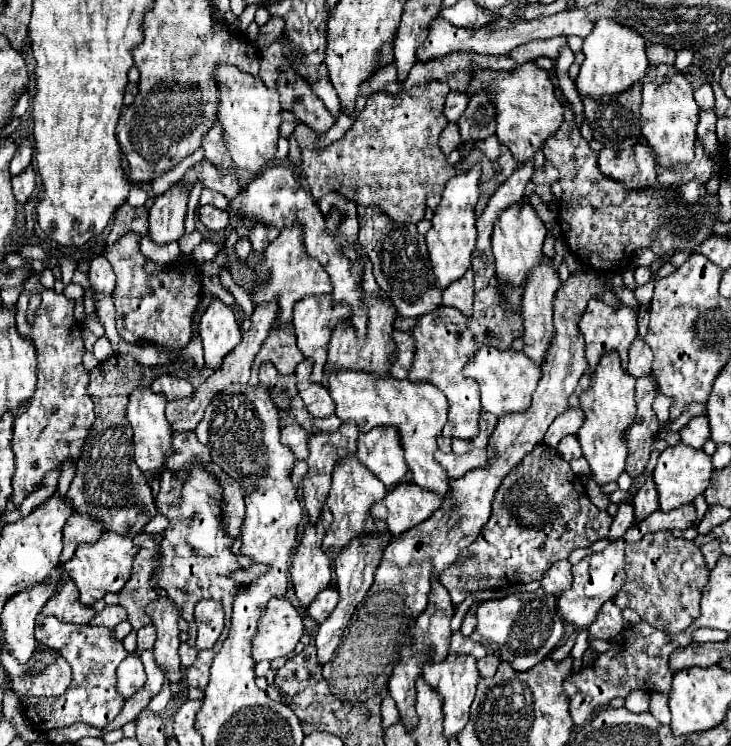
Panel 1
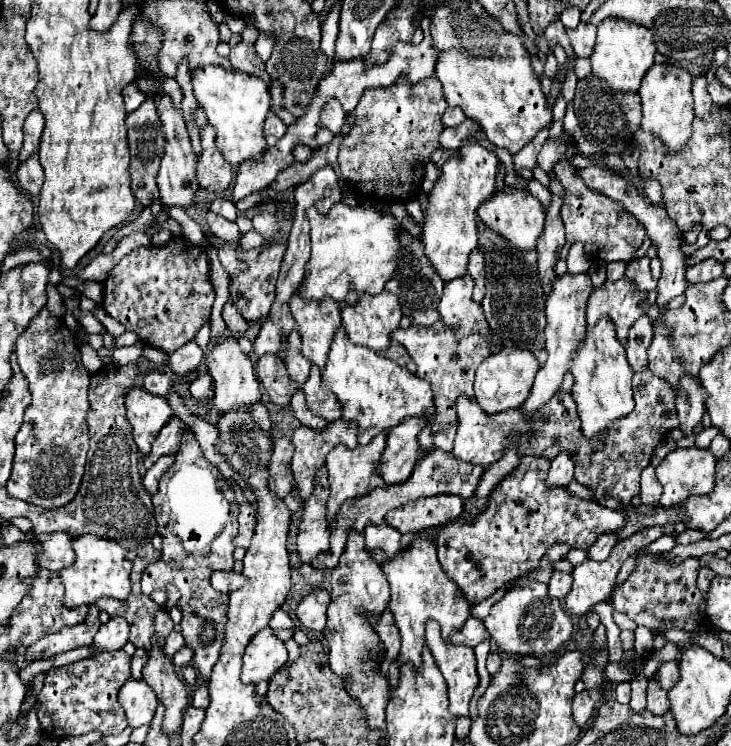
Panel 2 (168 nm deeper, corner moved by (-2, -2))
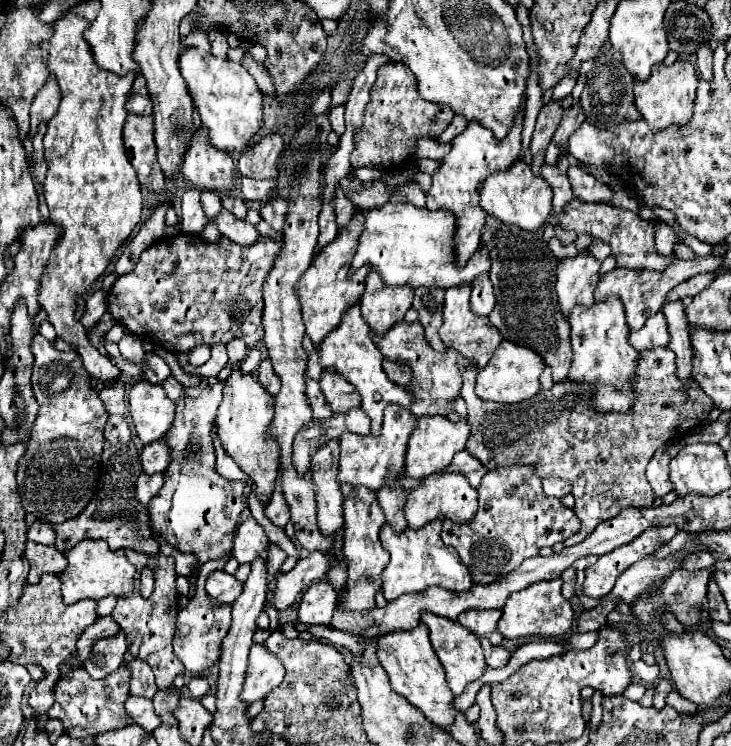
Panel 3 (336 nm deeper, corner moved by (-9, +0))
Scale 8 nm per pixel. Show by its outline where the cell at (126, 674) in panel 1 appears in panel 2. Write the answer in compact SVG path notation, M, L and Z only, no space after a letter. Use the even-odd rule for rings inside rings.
M131 677L119 691L119 703L125 709L131 727L149 725L153 721L157 697L153 697L153 691L149 689L149 685L145 685L145 681Z

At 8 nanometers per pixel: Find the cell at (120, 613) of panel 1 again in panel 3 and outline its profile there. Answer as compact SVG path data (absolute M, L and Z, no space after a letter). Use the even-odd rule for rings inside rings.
M120 631L120 635L114 635L112 639L100 639L94 643L90 659L84 661L84 669L94 679L102 679L104 675L116 671L122 665L126 651L128 643L124 631Z

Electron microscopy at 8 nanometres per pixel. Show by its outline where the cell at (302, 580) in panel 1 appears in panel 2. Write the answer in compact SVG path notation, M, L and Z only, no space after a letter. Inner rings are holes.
M325 465L315 473L315 489L311 497L305 501L303 519L299 525L297 549L303 563L309 563L317 553L325 553L329 549L329 521L327 521L327 497L329 497L329 483L327 483L327 469Z

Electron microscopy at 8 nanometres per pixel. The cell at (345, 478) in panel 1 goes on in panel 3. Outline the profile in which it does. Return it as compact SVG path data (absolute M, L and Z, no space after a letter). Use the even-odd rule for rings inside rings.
M388 405L384 411L384 425L382 433L378 437L374 435L354 435L354 433L344 433L340 435L340 469L338 469L338 483L344 485L364 485L372 491L378 491L384 487L384 483L390 483L400 475L404 469L404 451L408 443L408 435L416 427L416 417L406 411L400 405Z

